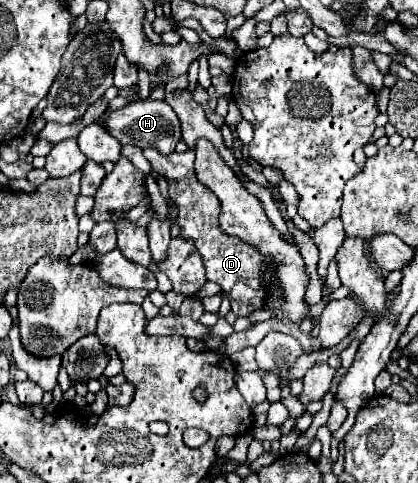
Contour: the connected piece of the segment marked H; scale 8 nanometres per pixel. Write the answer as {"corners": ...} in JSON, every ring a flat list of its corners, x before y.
{"corners":[[141,99,135,103,129,103,127,107,107,113,103,117,103,125,111,135,119,139,121,145,137,145,141,149,153,147,161,155,169,155,175,151,177,141,181,139,181,127,179,127,179,117,175,115,173,107,167,101,153,101,153,99]]}

